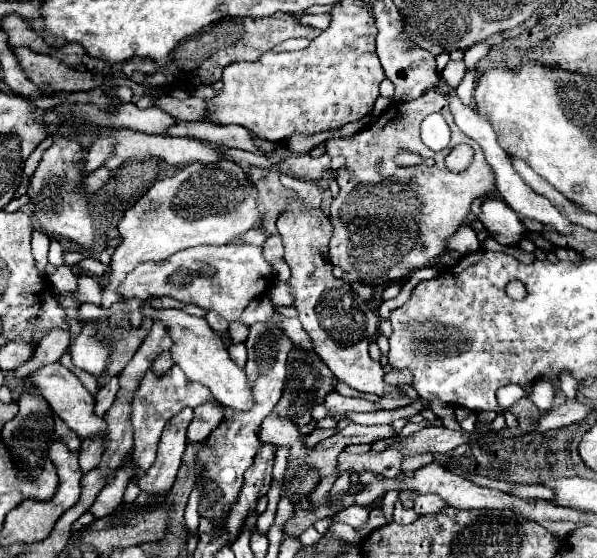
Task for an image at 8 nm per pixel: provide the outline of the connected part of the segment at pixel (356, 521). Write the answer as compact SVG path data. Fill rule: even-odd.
M381 495L373 505L369 505L369 507L359 507L359 505L347 507L347 509L343 511L343 523L359 529L359 527L367 521L367 517L369 517L369 513L371 513L371 509L373 509L375 505L383 505L383 495Z

